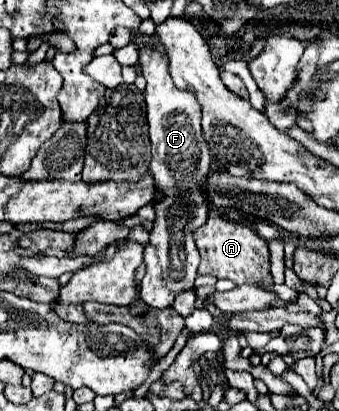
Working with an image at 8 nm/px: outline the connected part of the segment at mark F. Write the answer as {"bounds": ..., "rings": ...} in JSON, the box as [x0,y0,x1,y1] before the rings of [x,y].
{"bounds":[139,19,211,309],"rings":[[[151,19],[141,21],[139,35],[149,37],[139,47],[139,65],[141,75],[147,79],[145,103],[147,103],[147,123],[149,123],[149,139],[153,149],[153,159],[149,163],[149,171],[155,179],[159,193],[163,199],[155,203],[157,219],[153,223],[151,241],[145,247],[145,265],[147,273],[139,287],[139,299],[149,309],[165,309],[171,307],[173,299],[193,287],[199,267],[199,251],[193,243],[193,231],[205,223],[207,215],[207,195],[201,191],[201,183],[205,183],[205,175],[211,169],[211,153],[201,133],[201,105],[191,91],[177,89],[169,75],[169,59],[165,55],[165,47],[155,39],[155,23]]]}

